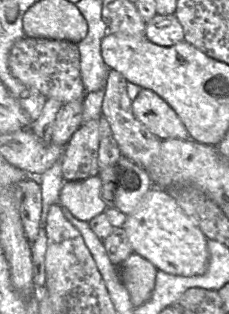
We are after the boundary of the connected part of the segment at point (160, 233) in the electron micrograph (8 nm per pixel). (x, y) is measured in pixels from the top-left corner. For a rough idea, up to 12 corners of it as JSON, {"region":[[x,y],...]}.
{"region":[[152,186],[122,228],[172,275],[203,275],[208,239]]}

